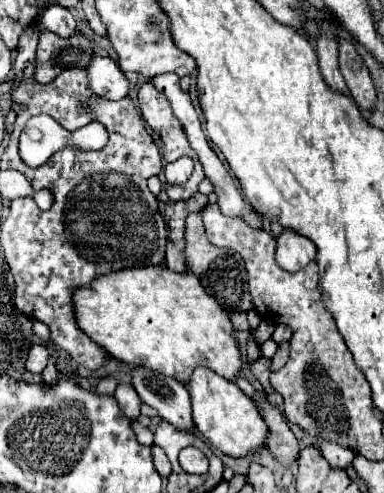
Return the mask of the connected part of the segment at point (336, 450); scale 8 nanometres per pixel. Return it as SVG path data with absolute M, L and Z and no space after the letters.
M317 440L317 446L321 450L321 454L325 456L325 460L329 462L331 468L339 468L339 470L347 470L355 458L355 454L343 446L337 446L333 442L325 442L325 440Z

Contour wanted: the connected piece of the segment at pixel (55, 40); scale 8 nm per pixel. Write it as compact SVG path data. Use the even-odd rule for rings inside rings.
M43 30L39 34L33 78L39 84L49 84L63 70L85 68L89 64L89 58L93 58L93 48L91 42L83 36L61 38L49 30Z

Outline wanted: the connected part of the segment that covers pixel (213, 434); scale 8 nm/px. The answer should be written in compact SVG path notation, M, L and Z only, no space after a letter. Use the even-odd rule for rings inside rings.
M197 368L187 390L191 394L193 422L197 430L225 456L245 458L249 454L257 454L267 444L269 426L265 426L265 420L255 402L245 396L235 382L229 382L211 370Z

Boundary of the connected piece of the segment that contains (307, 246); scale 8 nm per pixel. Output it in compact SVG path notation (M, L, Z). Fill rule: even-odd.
M285 230L277 238L277 264L281 270L295 274L313 262L317 262L317 248L311 240L291 230Z

